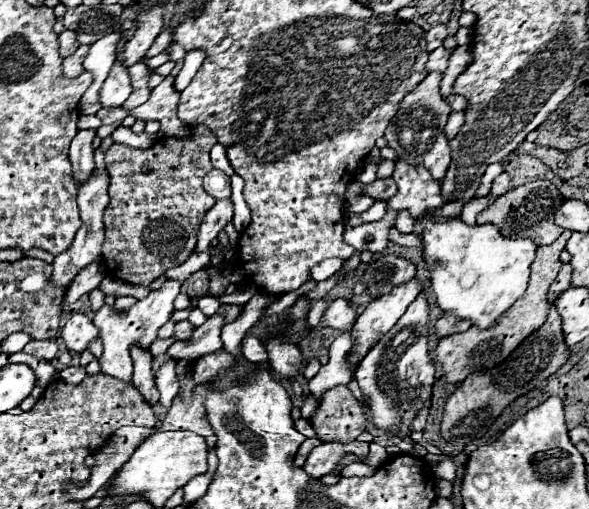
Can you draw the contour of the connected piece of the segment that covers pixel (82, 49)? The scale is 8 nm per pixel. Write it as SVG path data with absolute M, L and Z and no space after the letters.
M82 44L82 46L78 46L78 50L76 50L72 56L64 58L64 74L66 74L68 78L76 78L76 76L80 76L80 74L84 72L82 62L84 62L84 58L86 58L86 54L88 54L88 48L90 48L90 46Z

